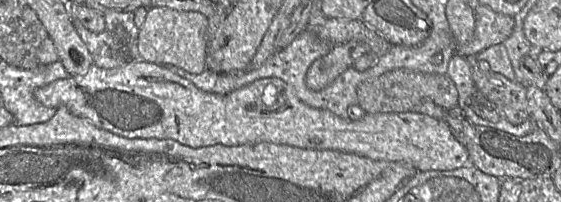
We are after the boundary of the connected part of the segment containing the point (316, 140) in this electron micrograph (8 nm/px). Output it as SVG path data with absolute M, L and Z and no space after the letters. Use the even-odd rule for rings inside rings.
M130 60L124 66L112 69L103 69L93 64L85 74L70 75L66 78L53 81L45 86L37 88L34 91L34 97L40 104L47 108L56 109L58 107L64 106L73 115L85 118L99 128L108 130L114 134L121 135L127 138L173 139L190 147L203 147L215 144L222 144L225 146L240 146L246 144L256 144L260 142L271 142L274 144L287 145L303 149L335 150L347 153L354 153L360 156L368 157L373 160L403 162L410 164L417 171L448 171L469 164L469 153L467 149L454 137L454 135L451 133L449 128L443 123L442 120L436 119L423 113L416 112L374 114L366 113L363 118L357 121L353 121L348 118L341 118L329 110L317 109L308 106L297 97L292 86L285 83L279 78L258 79L237 90L221 95L200 90L193 83L170 71L165 66L160 66L158 64L150 63L144 60Z

